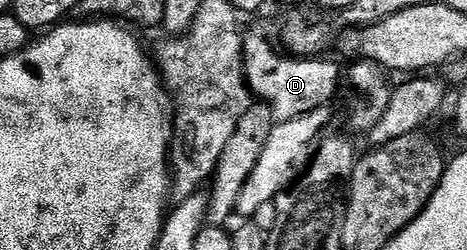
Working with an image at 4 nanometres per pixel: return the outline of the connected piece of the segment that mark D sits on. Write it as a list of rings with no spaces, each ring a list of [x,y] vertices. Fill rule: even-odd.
[[[247,35],[244,40],[244,73],[247,88],[269,108],[275,121],[295,120],[317,112],[329,102],[338,84],[338,68],[323,58],[299,58],[277,52],[266,36]]]

